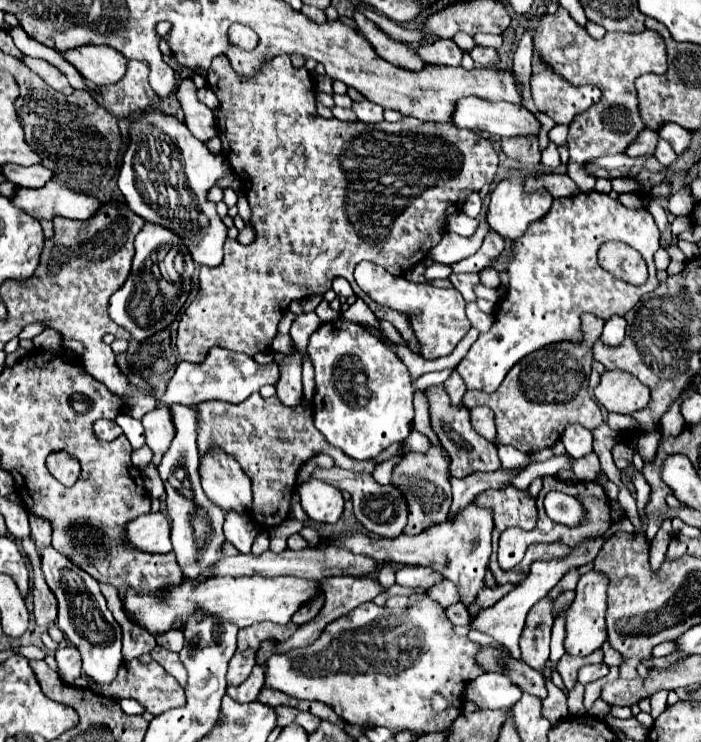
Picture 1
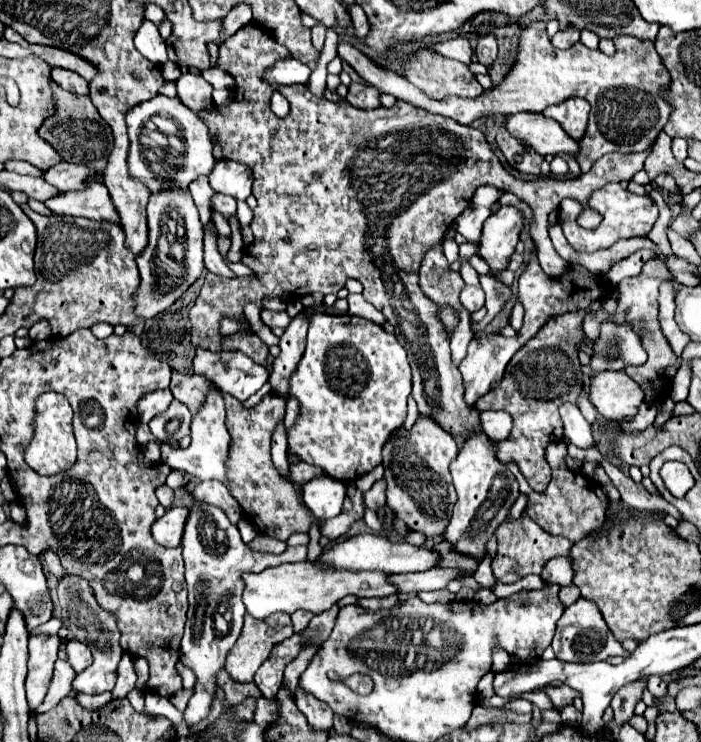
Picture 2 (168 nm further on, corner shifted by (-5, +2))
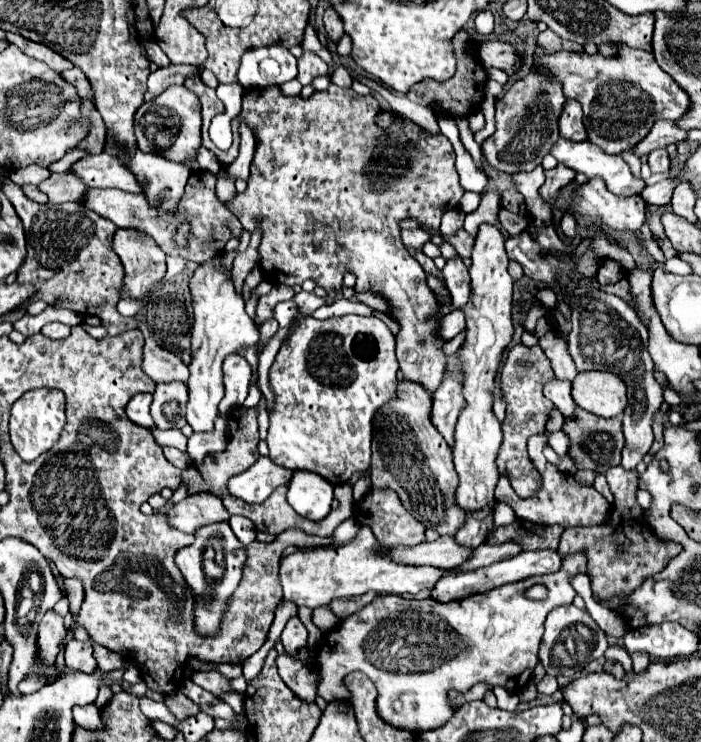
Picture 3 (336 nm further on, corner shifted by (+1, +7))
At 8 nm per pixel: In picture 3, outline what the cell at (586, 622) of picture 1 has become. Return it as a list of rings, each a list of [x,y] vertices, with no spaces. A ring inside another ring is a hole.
[[[568,604],[568,606],[554,608],[546,618],[546,632],[542,638],[542,648],[538,652],[538,658],[544,664],[546,674],[572,678],[576,672],[584,670],[586,664],[604,656],[606,650],[608,650],[606,632],[590,618],[586,610],[580,610],[574,604]]]

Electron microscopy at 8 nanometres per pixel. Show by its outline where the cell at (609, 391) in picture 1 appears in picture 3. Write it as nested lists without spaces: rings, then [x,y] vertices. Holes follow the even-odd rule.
[[[580,372],[572,382],[574,402],[602,418],[620,416],[626,406],[626,384],[612,372]]]

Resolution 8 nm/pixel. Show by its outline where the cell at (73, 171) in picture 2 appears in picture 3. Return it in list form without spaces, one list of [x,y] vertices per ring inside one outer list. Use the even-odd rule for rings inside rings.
[[[106,152],[98,156],[84,156],[82,160],[74,162],[72,174],[76,174],[88,188],[120,188],[126,192],[142,192],[142,188],[138,188],[138,182],[134,180],[134,174],[126,170],[118,160],[114,160],[114,156],[106,156]]]

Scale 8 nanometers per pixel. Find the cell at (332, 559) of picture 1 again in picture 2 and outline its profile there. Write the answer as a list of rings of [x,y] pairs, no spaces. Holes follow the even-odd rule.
[[[356,535],[346,541],[336,543],[330,549],[324,549],[320,555],[320,561],[332,563],[338,569],[350,569],[350,571],[382,571],[382,573],[414,573],[414,571],[426,571],[438,565],[440,555],[426,547],[416,547],[410,543],[392,543],[384,535]]]

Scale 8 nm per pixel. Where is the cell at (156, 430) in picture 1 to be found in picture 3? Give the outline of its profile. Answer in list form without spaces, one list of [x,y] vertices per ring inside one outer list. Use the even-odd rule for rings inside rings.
[[[182,382],[158,384],[154,392],[154,402],[150,406],[154,424],[162,430],[186,426],[186,418],[184,418],[186,400],[188,400],[186,384]]]

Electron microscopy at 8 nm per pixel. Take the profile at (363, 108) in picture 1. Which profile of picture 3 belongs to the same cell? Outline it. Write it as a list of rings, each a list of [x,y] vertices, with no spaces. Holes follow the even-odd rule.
[[[344,66],[334,68],[334,70],[330,72],[330,76],[332,76],[332,82],[334,82],[336,86],[340,86],[340,88],[350,88],[350,86],[352,86],[352,78],[350,78],[350,74],[346,72]]]

